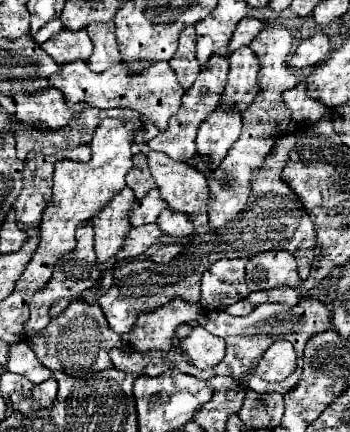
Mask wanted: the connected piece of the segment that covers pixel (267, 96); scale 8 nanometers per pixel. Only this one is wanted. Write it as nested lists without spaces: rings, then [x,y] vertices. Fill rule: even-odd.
[[[264,24],[262,32],[250,42],[252,52],[260,58],[260,76],[258,76],[258,84],[260,84],[260,92],[254,98],[254,102],[242,112],[242,134],[240,138],[234,142],[234,146],[228,150],[226,158],[222,160],[222,164],[218,166],[218,170],[214,170],[214,174],[208,178],[208,186],[210,186],[210,222],[208,226],[212,230],[218,230],[220,226],[226,226],[230,220],[234,220],[248,202],[250,196],[250,176],[254,176],[254,172],[258,172],[258,168],[262,168],[266,156],[270,154],[274,142],[286,132],[286,124],[290,120],[290,112],[284,106],[282,100],[282,92],[288,88],[294,88],[298,84],[294,68],[290,68],[288,62],[288,54],[292,52],[292,34],[288,28],[280,26],[280,24]],[[222,178],[230,178],[230,184],[224,186]]]

